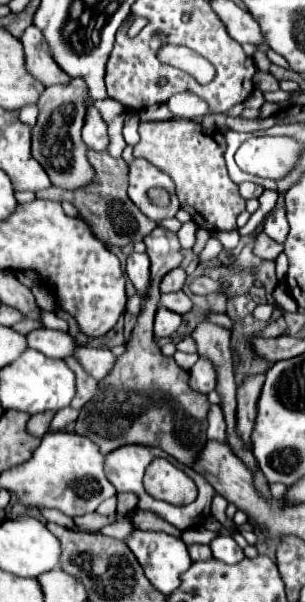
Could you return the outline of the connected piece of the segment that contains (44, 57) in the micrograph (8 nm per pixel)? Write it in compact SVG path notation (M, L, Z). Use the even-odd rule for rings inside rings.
M28 27L20 37L20 43L24 45L26 67L30 75L34 75L34 79L44 83L44 87L56 83L68 83L70 77L64 71L60 71L60 67L56 67L54 59L48 55L48 45L44 37L40 31L36 31L36 27Z

